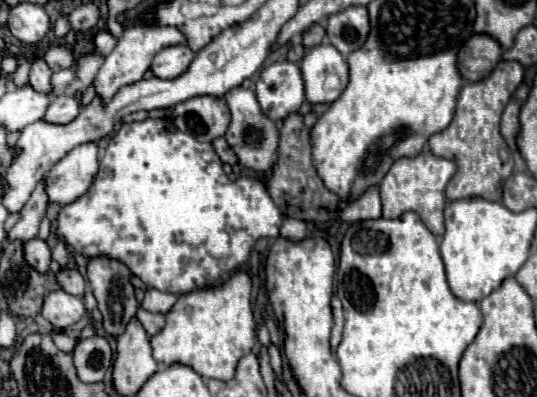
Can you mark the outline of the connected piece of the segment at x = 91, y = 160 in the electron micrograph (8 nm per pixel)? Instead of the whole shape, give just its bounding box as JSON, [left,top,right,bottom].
[46,142,98,206]

